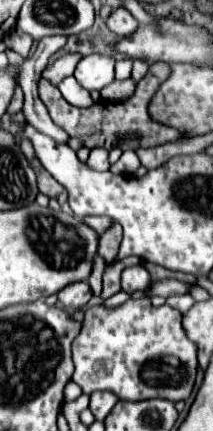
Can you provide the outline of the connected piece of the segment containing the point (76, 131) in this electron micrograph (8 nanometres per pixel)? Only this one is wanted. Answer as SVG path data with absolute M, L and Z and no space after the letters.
M163 61L153 63L149 67L147 75L139 81L133 97L129 97L123 103L101 101L101 103L95 103L93 107L87 107L87 109L67 105L67 101L63 101L63 95L59 89L53 83L49 83L47 79L41 79L37 85L39 85L39 97L45 103L51 119L59 127L63 127L71 137L79 137L85 147L89 147L89 149L93 149L93 147L107 147L107 149L121 147L123 151L127 151L127 149L135 151L139 147L157 147L157 145L163 145L167 141L175 141L179 137L179 133L175 129L163 127L163 125L151 121L151 117L147 113L147 105L149 105L153 93L157 91L159 83L167 79L167 75L169 75L167 63L163 63Z

